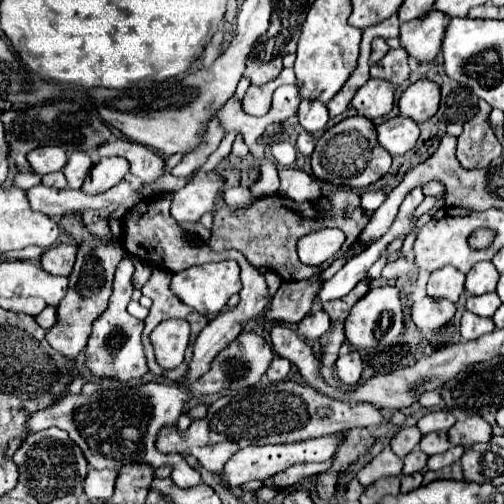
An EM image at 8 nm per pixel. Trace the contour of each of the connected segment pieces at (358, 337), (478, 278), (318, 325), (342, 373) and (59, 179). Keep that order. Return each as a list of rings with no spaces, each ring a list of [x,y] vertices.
[[[381,286],[369,290],[351,310],[345,320],[345,336],[355,348],[381,348],[397,342],[397,336],[403,328],[403,308],[399,290],[395,286]]]
[[[479,262],[469,270],[467,280],[465,280],[465,290],[475,296],[495,292],[497,280],[499,280],[497,268],[491,262]]]
[[[321,310],[321,312],[311,312],[307,314],[299,324],[297,324],[297,332],[307,338],[307,340],[313,340],[313,338],[319,338],[321,334],[325,334],[329,328],[329,316]]]
[[[351,350],[351,352],[339,356],[339,360],[337,360],[337,376],[345,386],[355,386],[359,382],[359,378],[361,378],[361,370],[363,370],[363,364],[361,364],[359,352]]]
[[[51,172],[43,176],[43,184],[45,186],[53,186],[53,188],[67,188],[67,180],[63,176],[63,172]]]

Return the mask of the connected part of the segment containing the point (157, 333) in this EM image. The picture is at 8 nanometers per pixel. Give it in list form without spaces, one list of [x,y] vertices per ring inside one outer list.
[[[163,320],[151,332],[151,344],[155,348],[157,364],[165,370],[173,370],[183,362],[189,344],[189,322],[187,320]]]

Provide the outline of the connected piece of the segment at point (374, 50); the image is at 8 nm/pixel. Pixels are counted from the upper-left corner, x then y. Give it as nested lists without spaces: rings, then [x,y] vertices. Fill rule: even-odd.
[[[373,38],[373,42],[371,42],[371,64],[379,62],[387,52],[389,52],[387,42],[383,38]]]

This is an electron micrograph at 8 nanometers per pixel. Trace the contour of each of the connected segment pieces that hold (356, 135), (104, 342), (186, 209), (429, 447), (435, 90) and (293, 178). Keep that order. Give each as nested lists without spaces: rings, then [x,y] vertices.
[[[351,116],[329,128],[315,144],[315,152],[311,154],[311,170],[313,174],[329,182],[333,186],[353,186],[365,188],[375,184],[379,178],[387,174],[391,168],[391,156],[377,142],[375,124],[365,116]]]
[[[125,256],[115,272],[115,284],[113,284],[113,294],[109,300],[109,308],[93,322],[93,332],[87,342],[85,358],[87,366],[93,376],[97,378],[113,378],[119,382],[129,382],[137,380],[147,372],[145,364],[145,352],[141,346],[141,332],[143,332],[143,322],[133,318],[127,312],[127,304],[133,294],[133,262]]]
[[[199,172],[191,182],[173,194],[171,216],[179,224],[197,222],[205,212],[211,212],[219,200],[223,178],[213,172]]]
[[[431,432],[431,434],[423,436],[423,438],[421,438],[421,442],[419,442],[419,448],[421,448],[427,456],[441,454],[441,452],[445,452],[449,446],[451,446],[451,444],[449,444],[449,440],[447,440],[447,434],[445,434],[445,432],[435,432],[435,434]]]
[[[417,80],[411,84],[399,98],[399,112],[405,118],[411,118],[413,122],[425,122],[431,116],[435,116],[439,108],[439,84],[431,80]]]
[[[279,168],[279,178],[281,178],[281,188],[279,188],[281,196],[287,196],[295,202],[317,202],[321,198],[319,182],[313,180],[303,170]]]

